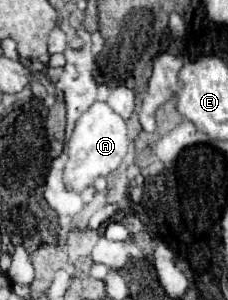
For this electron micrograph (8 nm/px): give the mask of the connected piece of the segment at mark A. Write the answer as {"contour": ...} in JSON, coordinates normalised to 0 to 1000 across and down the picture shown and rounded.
{"contour":[[[408,343],[329,410],[320,450],[294,470],[303,537],[276,570],[276,603],[294,637],[355,643],[408,617],[425,590],[487,583],[557,523],[566,503],[566,457],[548,430],[548,403],[469,350],[469,343]]]}

